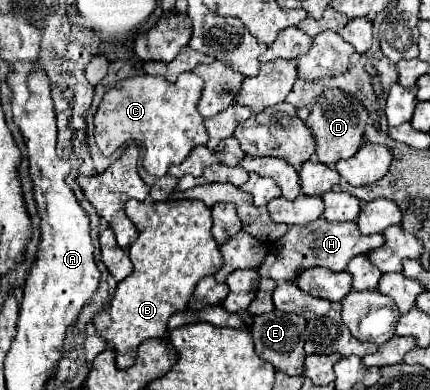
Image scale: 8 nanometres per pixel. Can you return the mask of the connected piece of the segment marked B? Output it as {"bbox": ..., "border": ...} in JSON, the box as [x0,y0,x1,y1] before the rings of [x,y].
{"bbox":[93,199,221,369],"border":[[[129,199],[125,211],[139,231],[139,237],[129,247],[133,271],[119,281],[109,305],[93,315],[95,331],[113,347],[119,369],[133,365],[141,341],[163,337],[169,317],[187,307],[197,281],[215,275],[221,267],[219,245],[211,235],[211,209],[203,203],[189,199],[161,203]]]}

